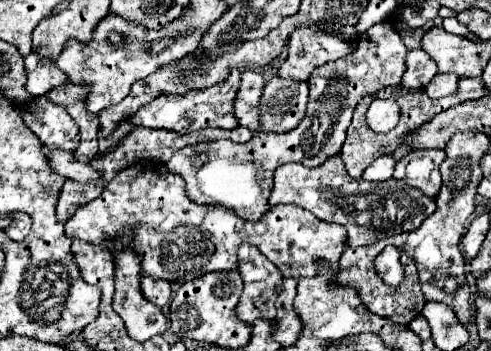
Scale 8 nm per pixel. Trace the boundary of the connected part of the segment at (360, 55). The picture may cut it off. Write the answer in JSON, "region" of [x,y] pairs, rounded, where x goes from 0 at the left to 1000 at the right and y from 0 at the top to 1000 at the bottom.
{"region":[[[774,63],[774,68],[758,74],[749,91],[741,91],[741,103],[745,108],[733,108],[733,131],[725,137],[725,148],[717,148],[717,154],[709,154],[684,177],[668,177],[660,188],[648,188],[635,205],[635,217],[627,228],[627,245],[631,245],[627,313],[623,313],[619,342],[595,376],[578,376],[578,382],[521,376],[513,387],[513,399],[505,399],[497,410],[477,410],[468,399],[436,399],[436,405],[391,410],[391,416],[379,416],[379,422],[367,422],[363,433],[354,433],[354,444],[338,462],[338,479],[375,507],[383,564],[399,581],[456,581],[468,598],[477,598],[489,621],[521,632],[521,627],[530,627],[530,615],[538,615],[538,604],[550,598],[546,558],[554,547],[554,490],[570,467],[615,462],[615,467],[640,479],[640,473],[652,473],[668,444],[692,433],[725,296],[741,274],[762,274],[774,251],[811,245],[815,222],[827,199],[827,188],[823,188],[827,131],[823,131],[819,108],[798,85],[794,63]]]}

